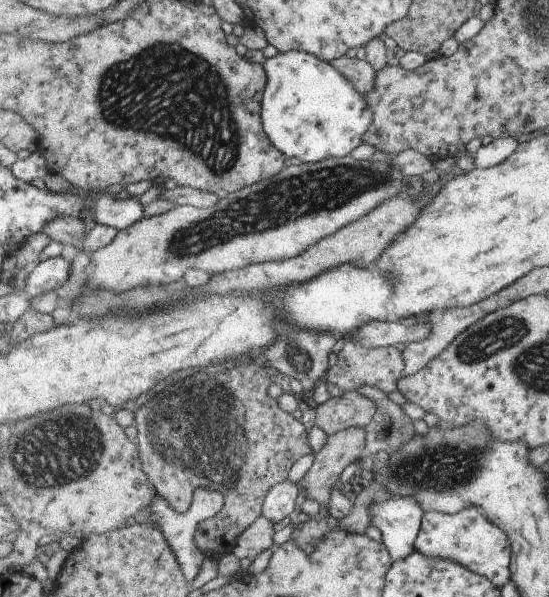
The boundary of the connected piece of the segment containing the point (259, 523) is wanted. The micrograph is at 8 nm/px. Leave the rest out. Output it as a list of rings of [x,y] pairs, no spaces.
[[[262,515],[239,538],[232,549],[232,553],[238,559],[254,557],[259,560],[262,551],[276,547],[274,532],[274,522]]]

